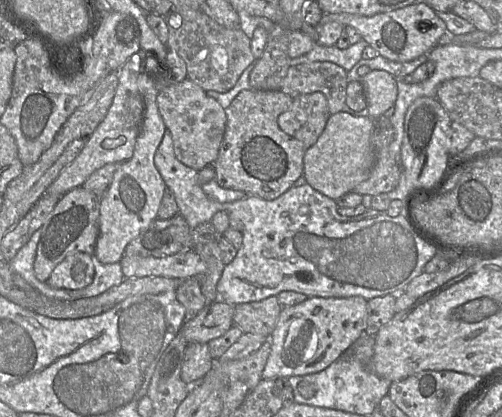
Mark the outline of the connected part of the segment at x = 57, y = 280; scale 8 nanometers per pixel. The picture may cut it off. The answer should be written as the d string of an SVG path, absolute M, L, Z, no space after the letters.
M76 252L56 266L46 283L56 289L83 289L92 283L94 274L91 255Z

